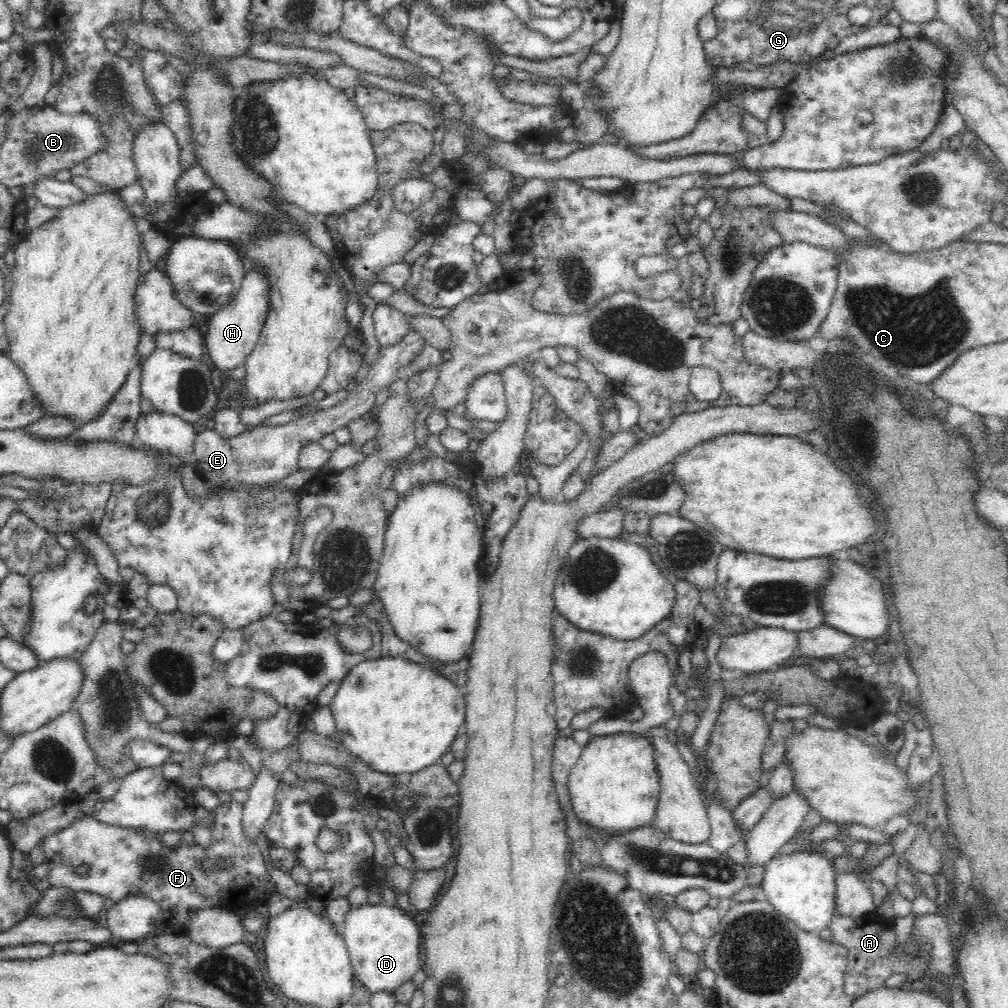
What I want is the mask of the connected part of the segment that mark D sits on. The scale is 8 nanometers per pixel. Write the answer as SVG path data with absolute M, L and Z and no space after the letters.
M383 902L352 906L344 916L341 931L353 974L371 993L384 990L393 992L403 982L412 980L412 976L422 968L418 962L423 931L416 924L416 918L398 906L391 907Z

